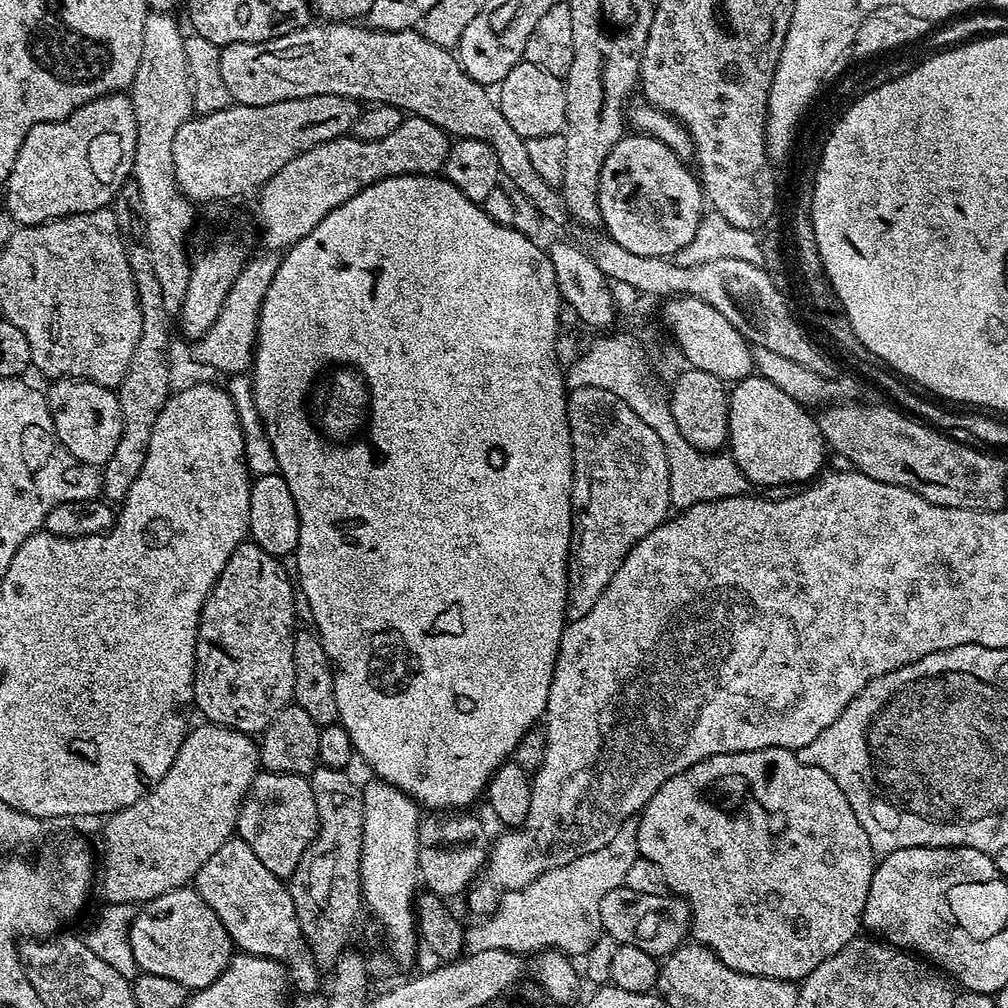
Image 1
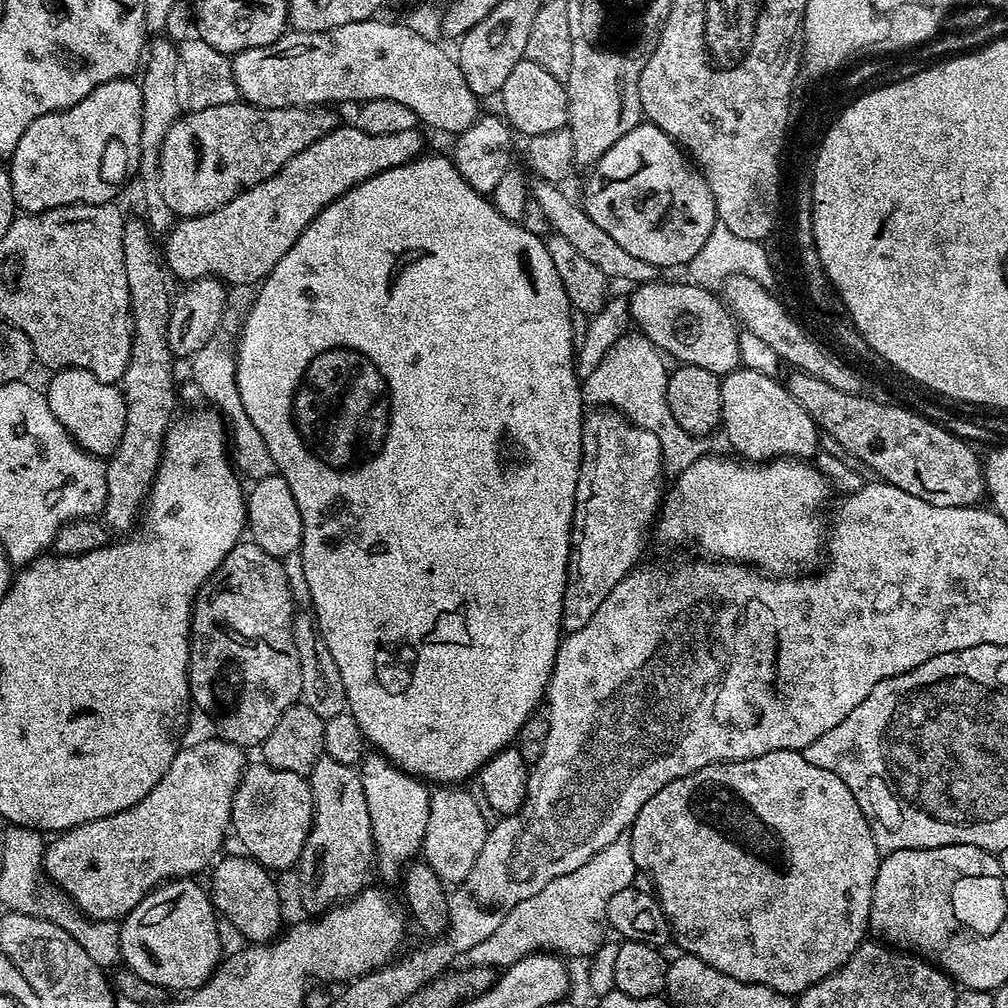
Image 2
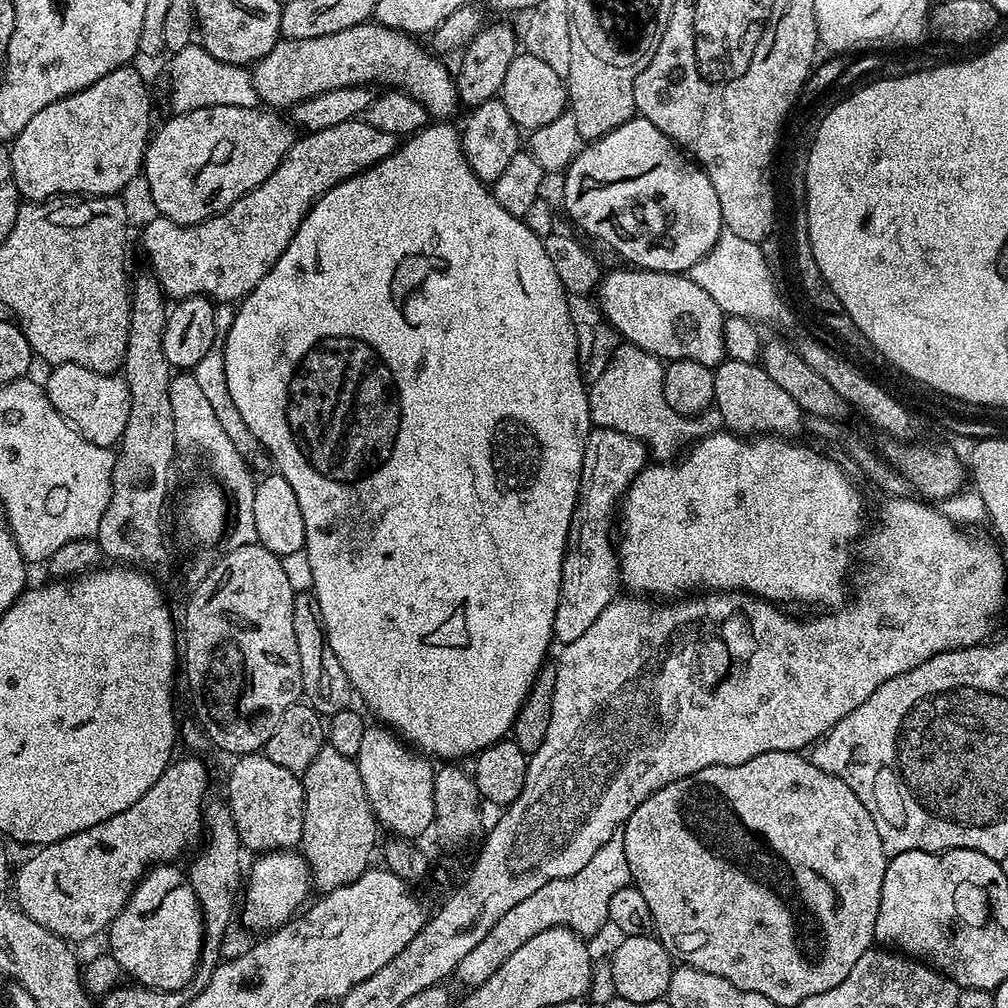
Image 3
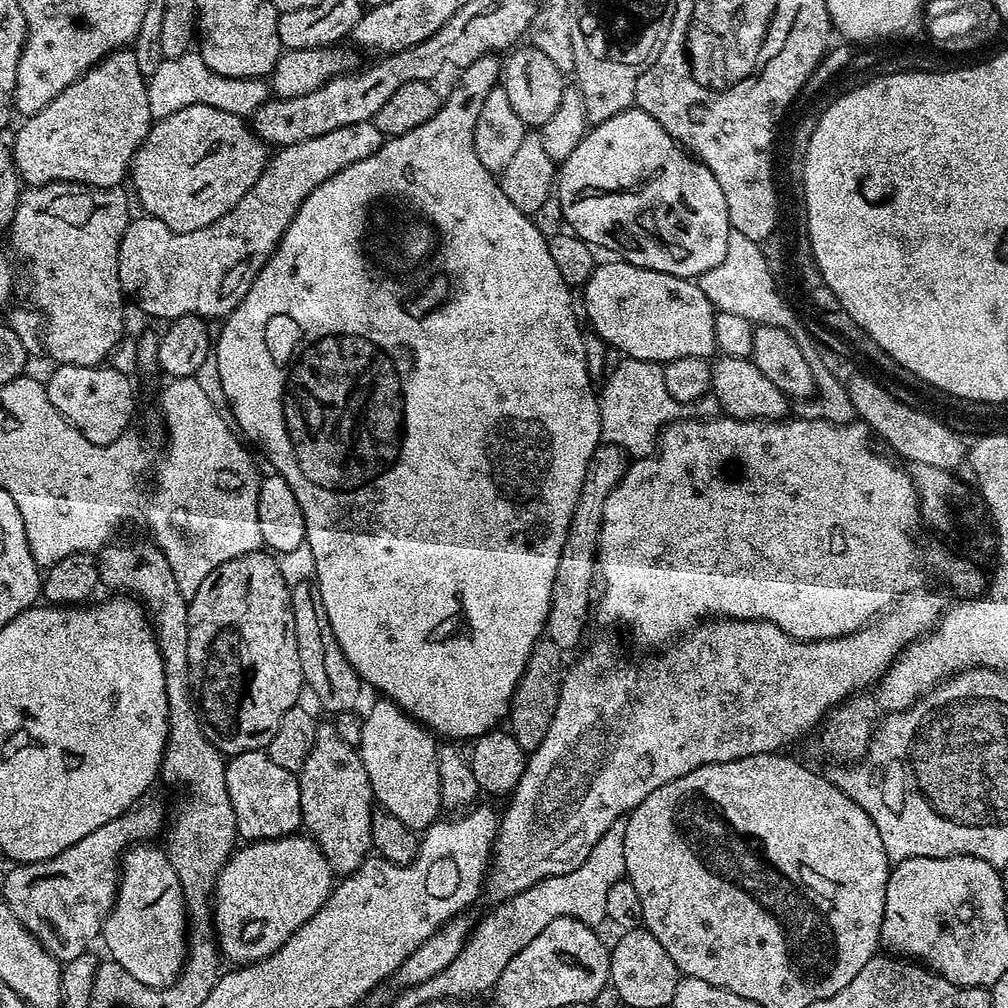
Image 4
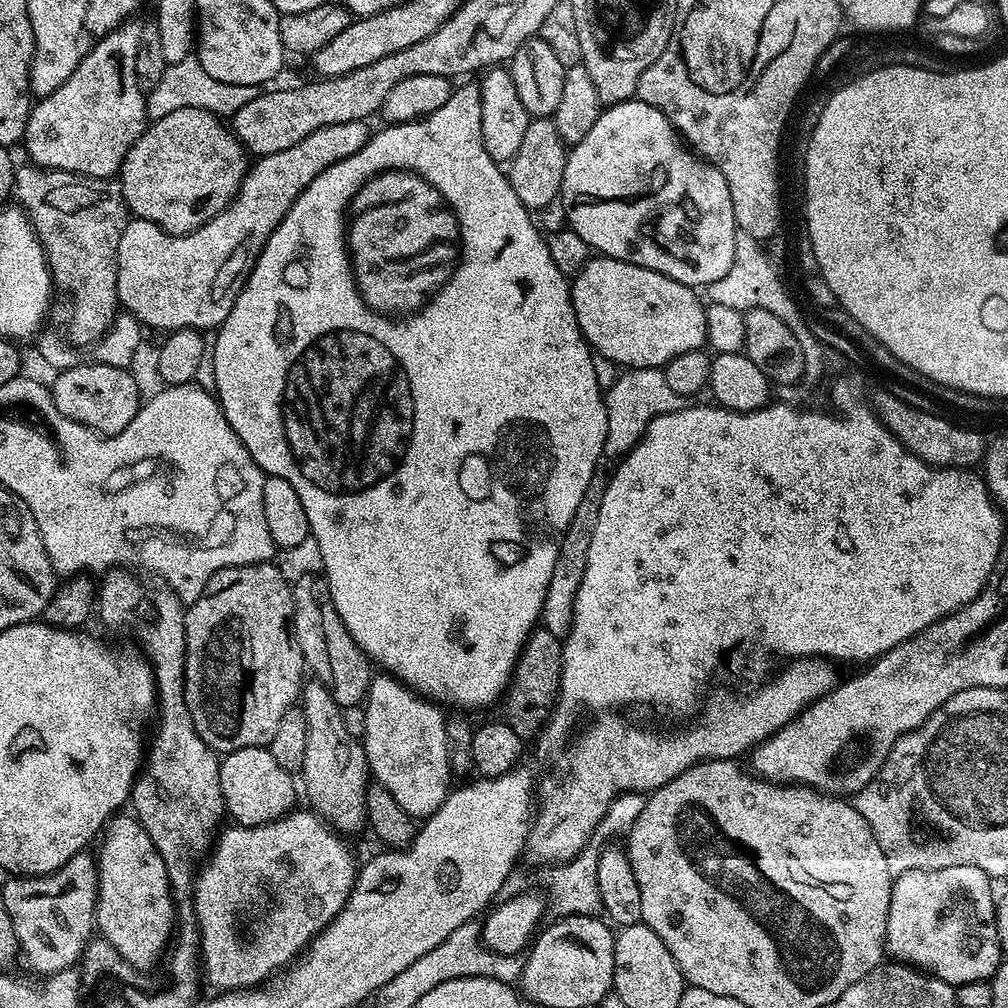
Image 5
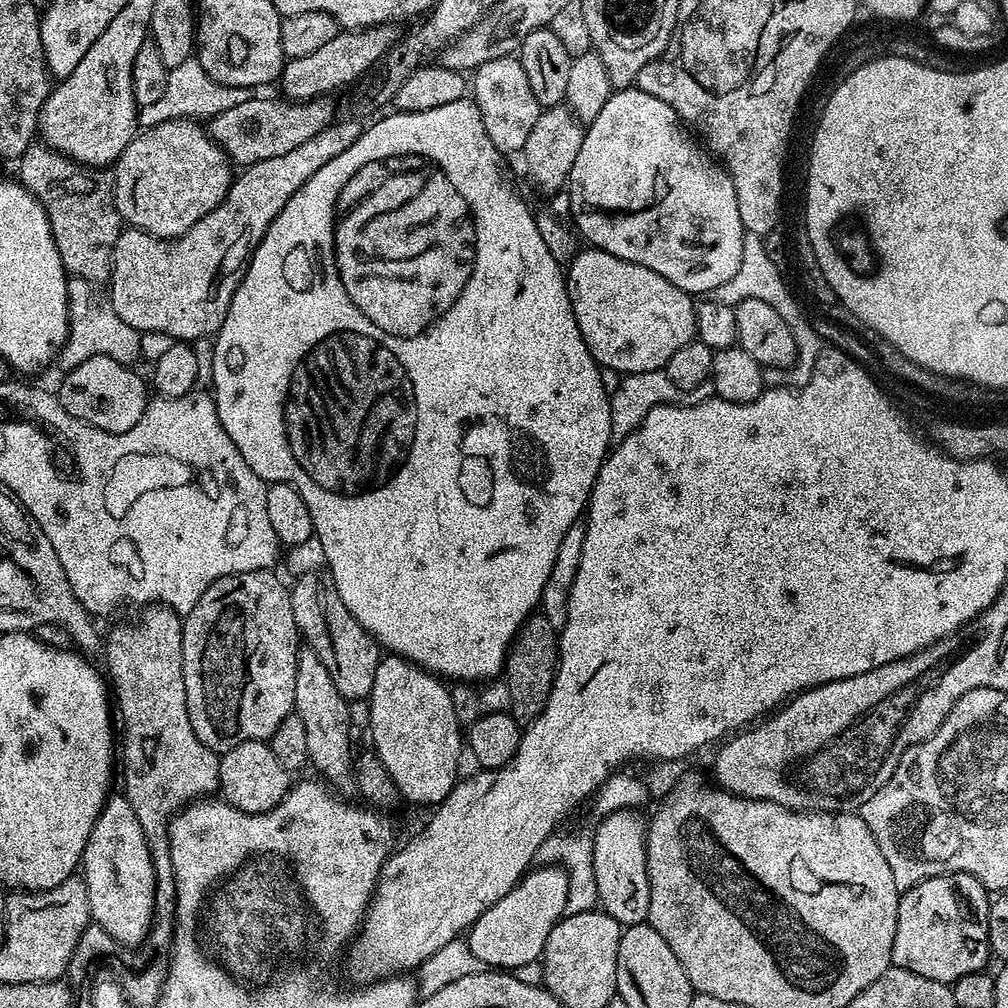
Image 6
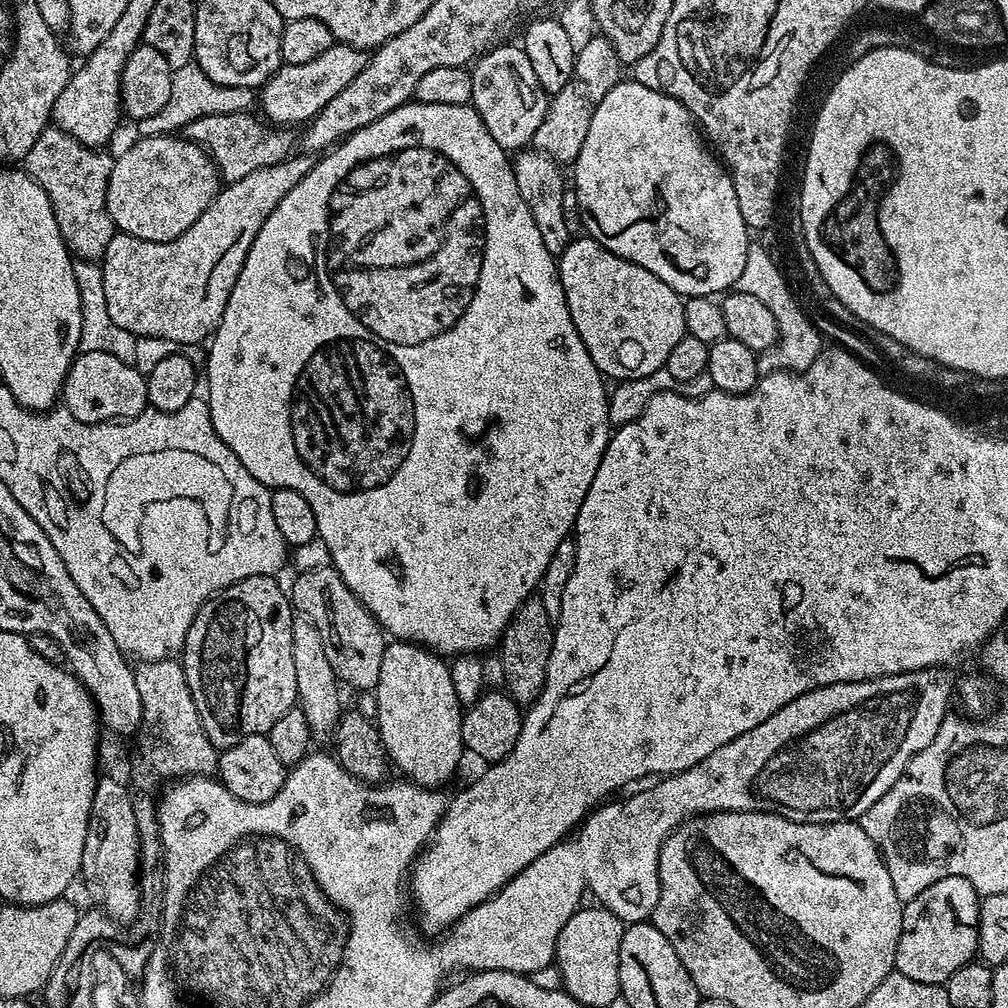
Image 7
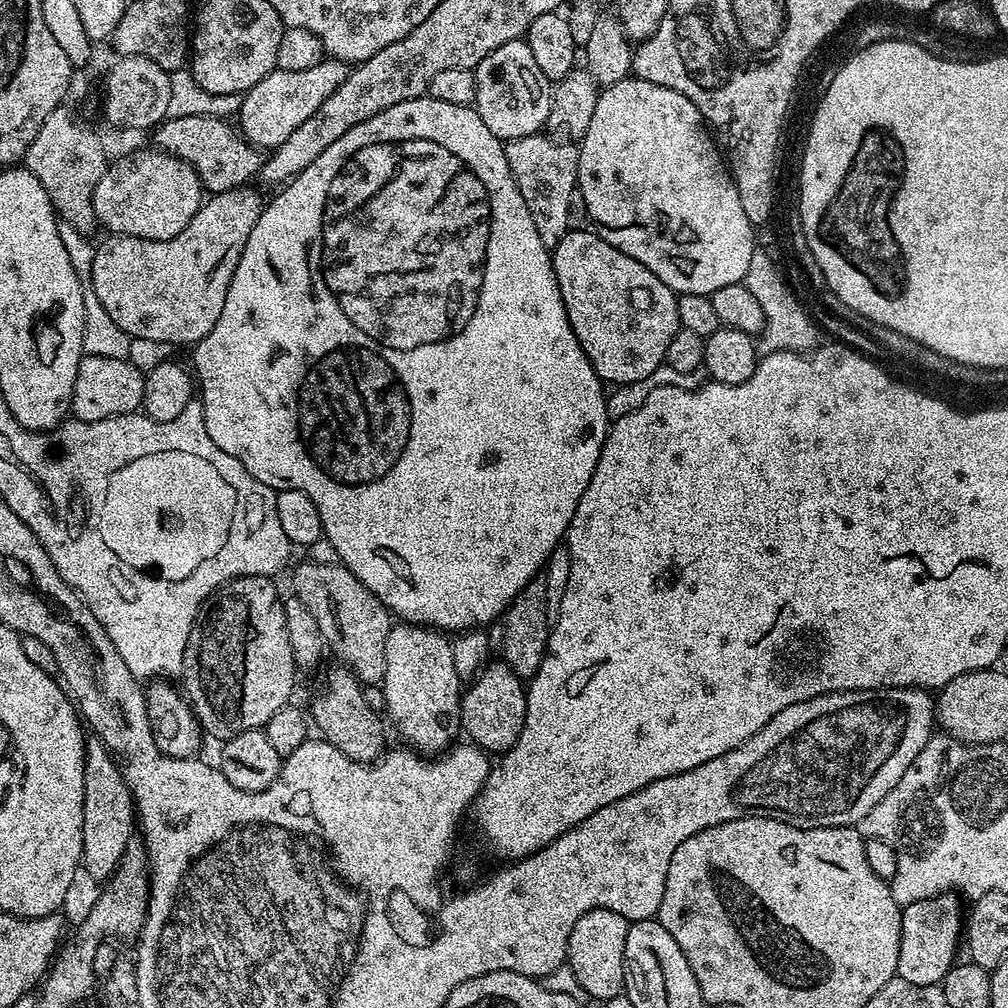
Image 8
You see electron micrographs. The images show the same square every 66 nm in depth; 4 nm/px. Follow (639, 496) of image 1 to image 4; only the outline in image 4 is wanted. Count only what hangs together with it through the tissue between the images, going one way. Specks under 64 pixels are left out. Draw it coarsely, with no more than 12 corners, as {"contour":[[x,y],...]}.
{"contour":[[626,453],[590,458],[558,558],[546,638],[569,650],[594,608],[602,506]]}

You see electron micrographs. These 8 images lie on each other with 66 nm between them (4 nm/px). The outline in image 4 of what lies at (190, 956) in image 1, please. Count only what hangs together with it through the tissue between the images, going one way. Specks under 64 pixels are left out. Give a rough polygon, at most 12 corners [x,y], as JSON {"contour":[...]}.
{"contour":[[163,847],[124,853],[107,955],[151,988],[188,954],[182,882]]}

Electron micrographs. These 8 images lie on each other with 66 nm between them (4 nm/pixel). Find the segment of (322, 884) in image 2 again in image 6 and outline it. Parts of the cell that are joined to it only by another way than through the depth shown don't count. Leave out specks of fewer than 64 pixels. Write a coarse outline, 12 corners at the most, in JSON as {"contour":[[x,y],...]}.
{"contour":[[312,648],[296,658],[294,710],[311,767],[354,784],[352,716]]}

